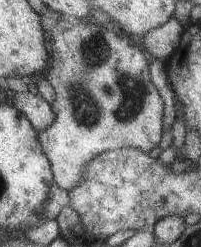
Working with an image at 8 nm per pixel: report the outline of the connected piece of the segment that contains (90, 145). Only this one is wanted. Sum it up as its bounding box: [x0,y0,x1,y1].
[37,16,164,192]

